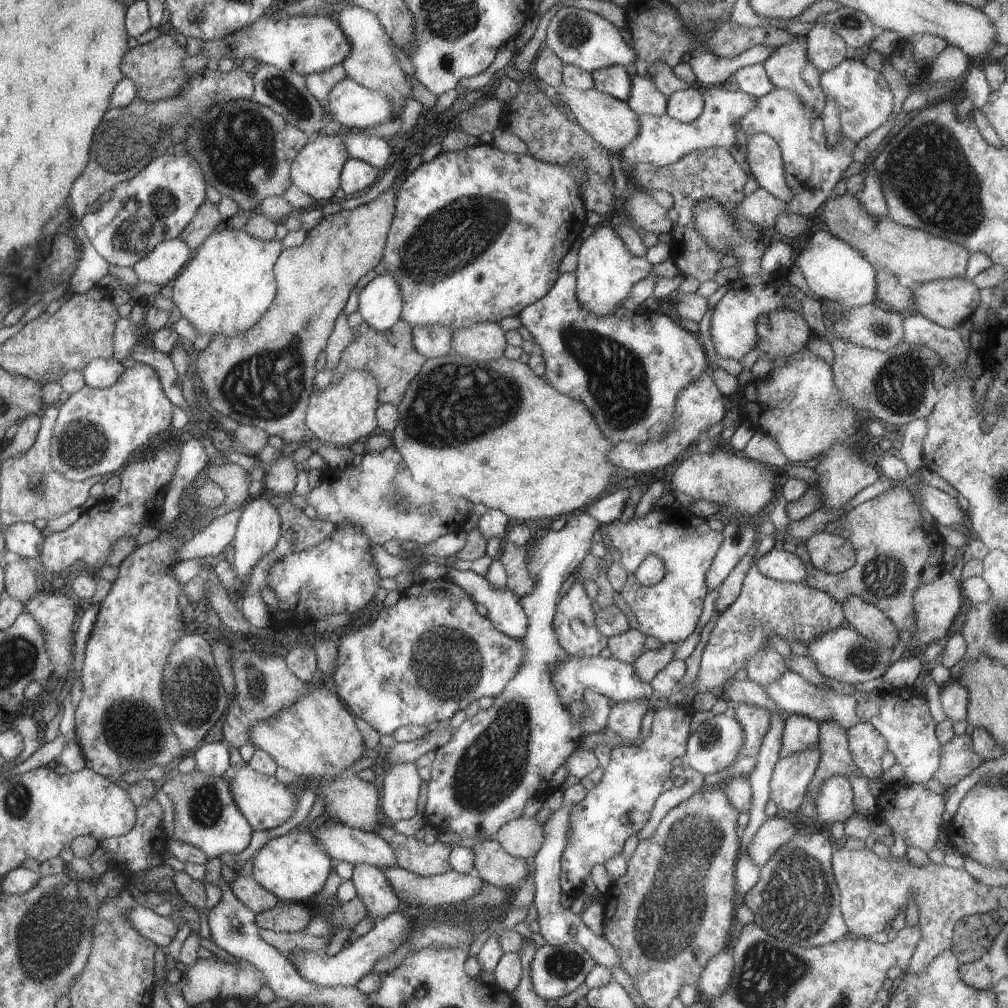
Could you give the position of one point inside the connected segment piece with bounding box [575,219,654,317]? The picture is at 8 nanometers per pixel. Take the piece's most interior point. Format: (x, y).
(607, 269)

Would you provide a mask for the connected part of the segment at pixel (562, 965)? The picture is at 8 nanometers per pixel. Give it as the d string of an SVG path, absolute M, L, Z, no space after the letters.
M578 943L563 945L544 945L537 948L531 964L531 979L534 990L544 1000L558 1000L566 994L571 994L582 982L585 982L597 962L591 957L588 950Z

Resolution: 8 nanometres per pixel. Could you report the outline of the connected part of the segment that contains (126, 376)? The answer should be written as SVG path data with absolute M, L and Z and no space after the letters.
M139 362L126 369L118 382L108 388L95 389L86 385L74 394L65 395L59 403L51 444L55 470L71 481L116 474L118 468L126 466L136 448L170 428L170 406L156 372Z

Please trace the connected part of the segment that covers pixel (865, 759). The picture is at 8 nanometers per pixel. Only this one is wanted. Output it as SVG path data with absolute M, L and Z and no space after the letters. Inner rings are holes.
M858 723L846 731L852 760L869 779L883 774L882 756L889 750L887 740L870 723Z

